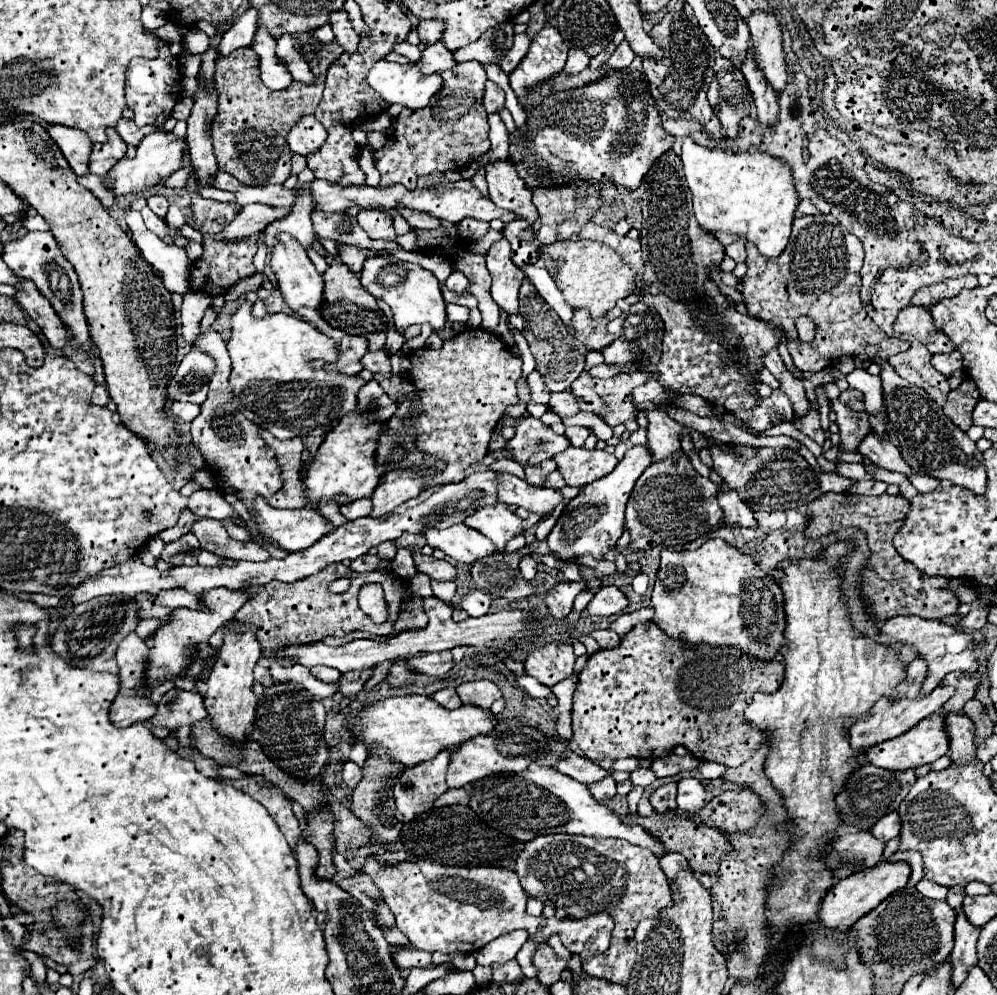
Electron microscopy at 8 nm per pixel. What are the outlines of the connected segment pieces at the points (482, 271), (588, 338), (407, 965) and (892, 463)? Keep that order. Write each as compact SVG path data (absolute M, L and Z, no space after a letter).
M441 221L441 227L433 229L433 231L415 231L417 235L417 243L413 247L413 251L417 253L437 253L441 257L445 257L447 261L451 261L453 269L455 271L461 271L467 279L469 279L469 293L473 293L479 301L479 311L483 315L483 323L481 327L483 329L489 329L489 331L495 331L497 323L499 323L499 305L493 301L491 293L489 293L489 287L491 287L491 275L487 271L487 265L485 265L485 255L479 255L479 253L471 253L471 247L459 237L459 231L457 231L457 225L449 223L449 221Z
M575 311L573 317L573 327L575 327L575 337L587 347L587 349L605 349L615 341L617 335L607 331L607 323L611 321L609 315L603 315L599 319L593 319L589 311Z
M391 947L391 957L399 971L413 969L413 967L421 967L421 969L435 967L435 963L431 961L431 953L413 947Z
M869 433L861 443L859 443L859 449L857 449L861 455L869 457L875 465L887 469L887 471L897 471L897 473L903 473L907 477L911 477L913 469L903 461L899 449L891 443L891 441L883 441L879 435L875 433Z

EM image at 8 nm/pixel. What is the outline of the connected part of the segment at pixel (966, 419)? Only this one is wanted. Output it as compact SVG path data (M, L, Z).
M965 377L963 383L955 391L949 393L943 411L949 415L949 419L961 431L967 431L973 425L971 413L973 413L973 407L977 405L979 399L981 399L981 395L979 395L979 389L977 389L975 381L971 377Z

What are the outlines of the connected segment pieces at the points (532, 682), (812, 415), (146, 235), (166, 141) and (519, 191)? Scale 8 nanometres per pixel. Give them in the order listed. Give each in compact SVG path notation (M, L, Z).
M511 673L511 677L513 677L513 679L517 681L517 685L521 685L533 699L543 699L543 697L549 697L549 693L551 693L549 687L541 685L537 679L533 679L533 677L529 677L529 675L515 675L515 673Z
M809 409L801 419L793 421L793 423L795 423L795 427L797 427L801 433L805 433L807 437L811 437L815 443L819 443L819 445L825 443L825 431L823 431L821 421L819 421L819 411Z
M127 211L125 223L139 253L143 253L143 257L163 273L163 283L169 293L185 295L189 291L187 275L191 267L185 249L163 243L155 233L145 227L139 211Z
M153 131L149 135L143 137L141 145L137 147L137 155L135 159L121 159L107 177L113 177L115 181L115 189L111 189L113 195L117 197L125 197L125 195L135 195L135 193L143 193L151 187L157 185L157 181L161 181L159 177L169 177L171 173L179 171L183 167L183 155L185 155L185 137L175 137L173 133L167 131Z
M499 159L487 165L487 183L489 183L489 197L495 201L497 207L509 209L521 219L535 223L535 205L531 203L531 191L519 179L513 163Z

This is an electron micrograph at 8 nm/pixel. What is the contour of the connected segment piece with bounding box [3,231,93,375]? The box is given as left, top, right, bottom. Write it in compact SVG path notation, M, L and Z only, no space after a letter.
M27 231L27 235L19 241L9 241L3 247L3 261L23 279L29 279L37 285L37 289L41 291L43 297L47 297L53 305L53 309L57 311L57 315L65 321L65 325L69 327L69 331L73 333L73 345L69 345L69 349L65 349L65 357L69 357L77 369L81 369L87 375L93 375L93 365L89 365L89 353L85 353L85 349L93 349L93 343L89 341L89 325L85 323L85 315L83 315L83 293L79 289L79 281L77 281L77 273L73 269L73 265L65 259L65 255L59 249L57 239L53 237L53 233L43 233L43 231Z

